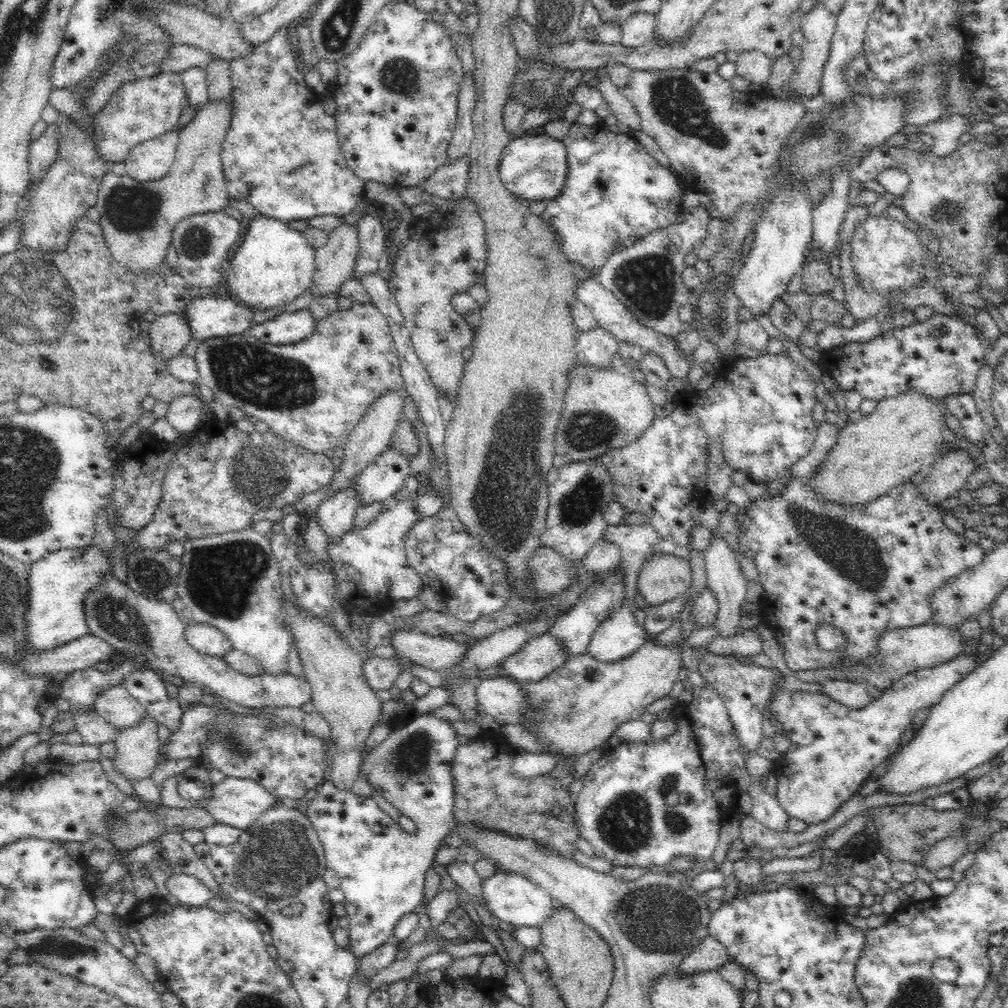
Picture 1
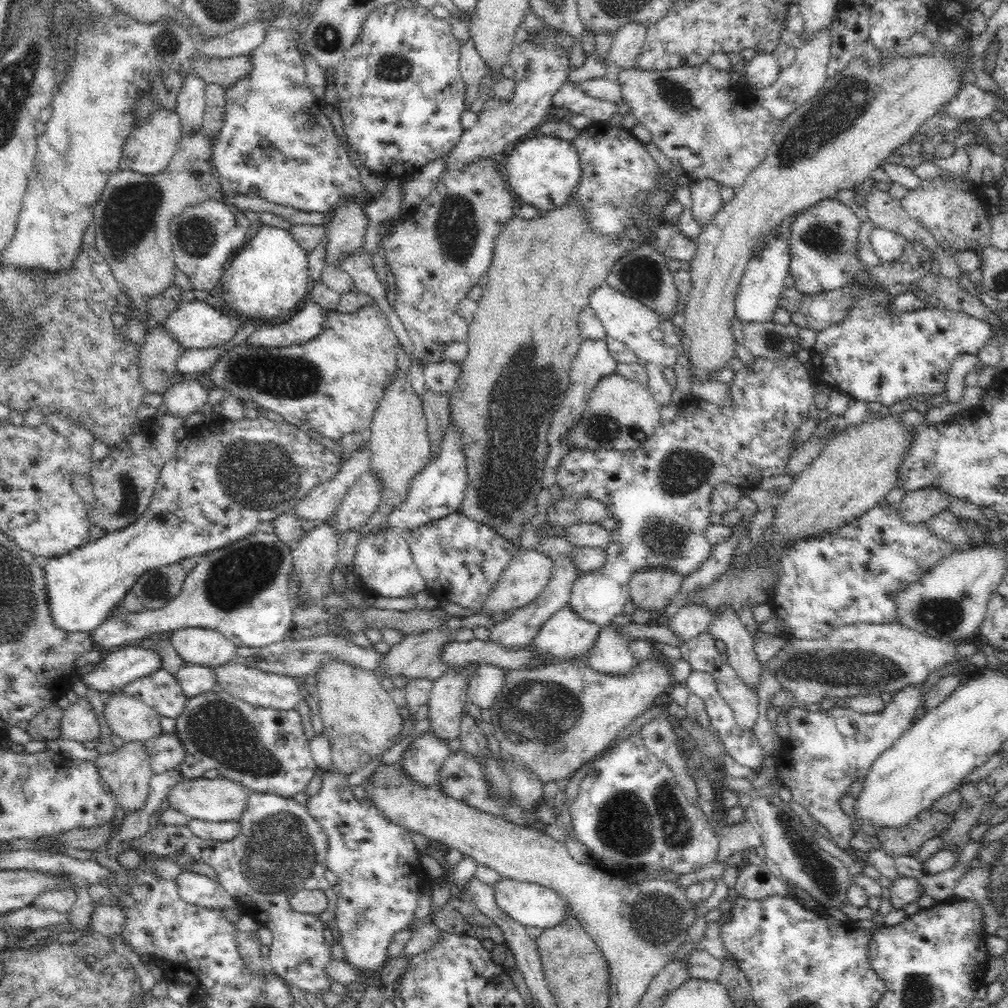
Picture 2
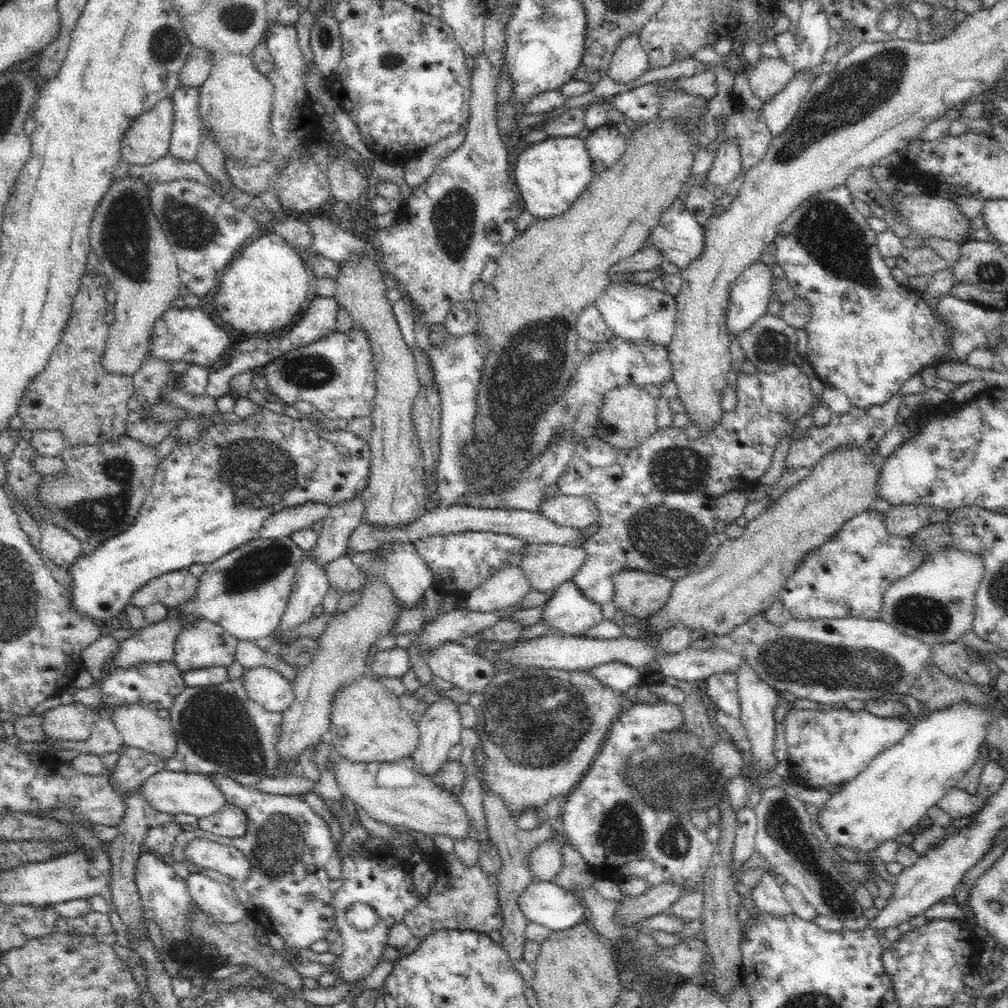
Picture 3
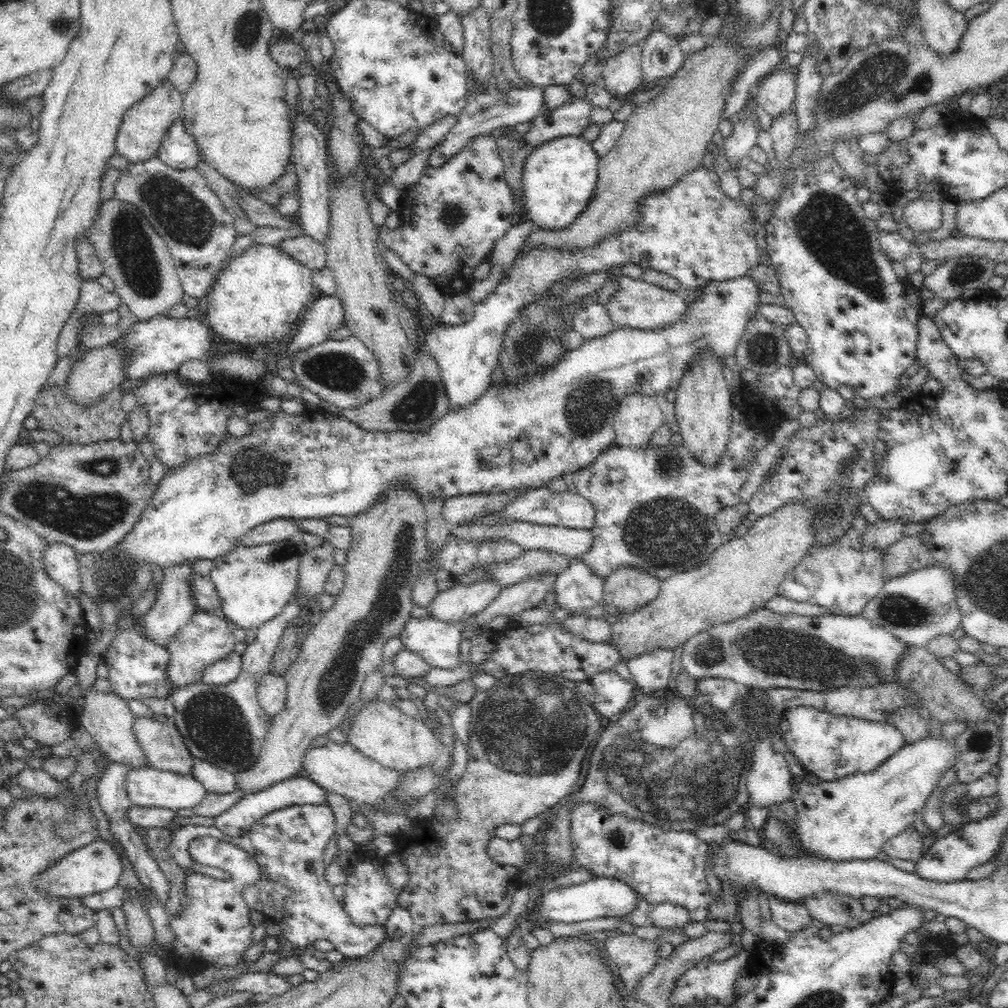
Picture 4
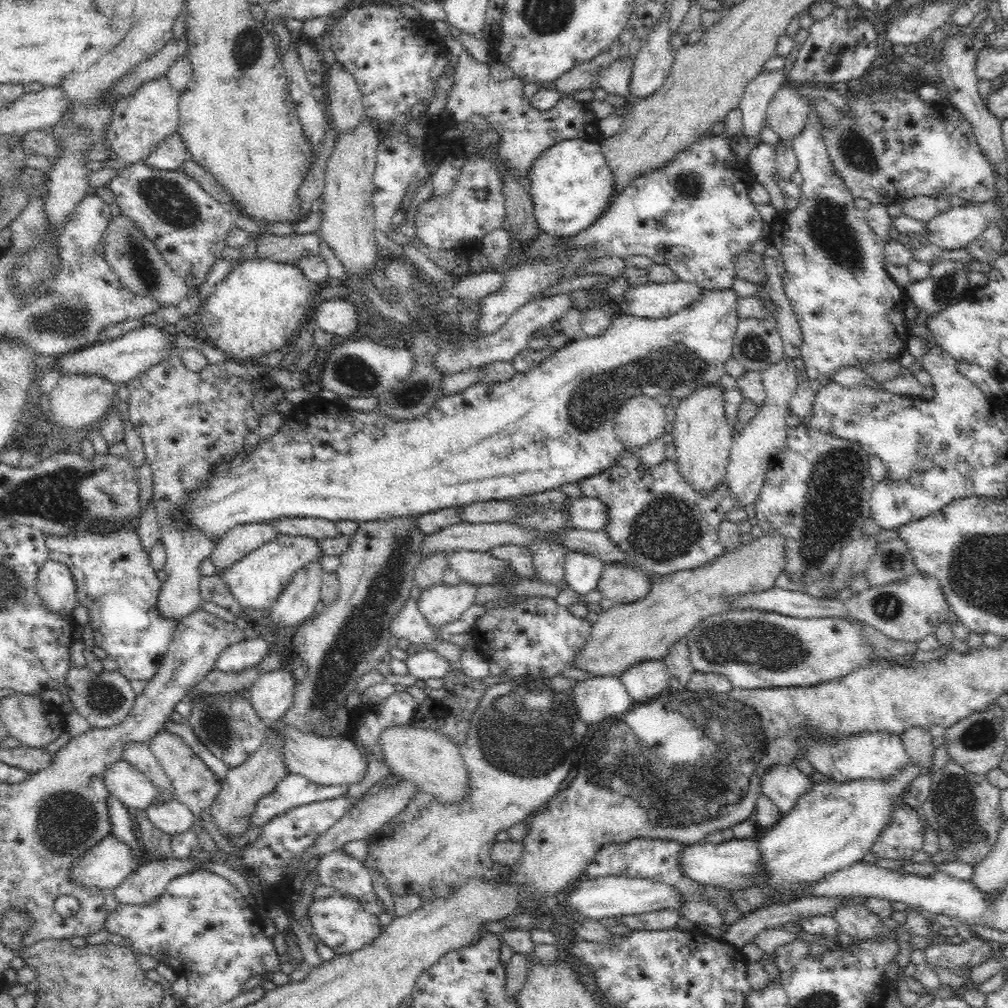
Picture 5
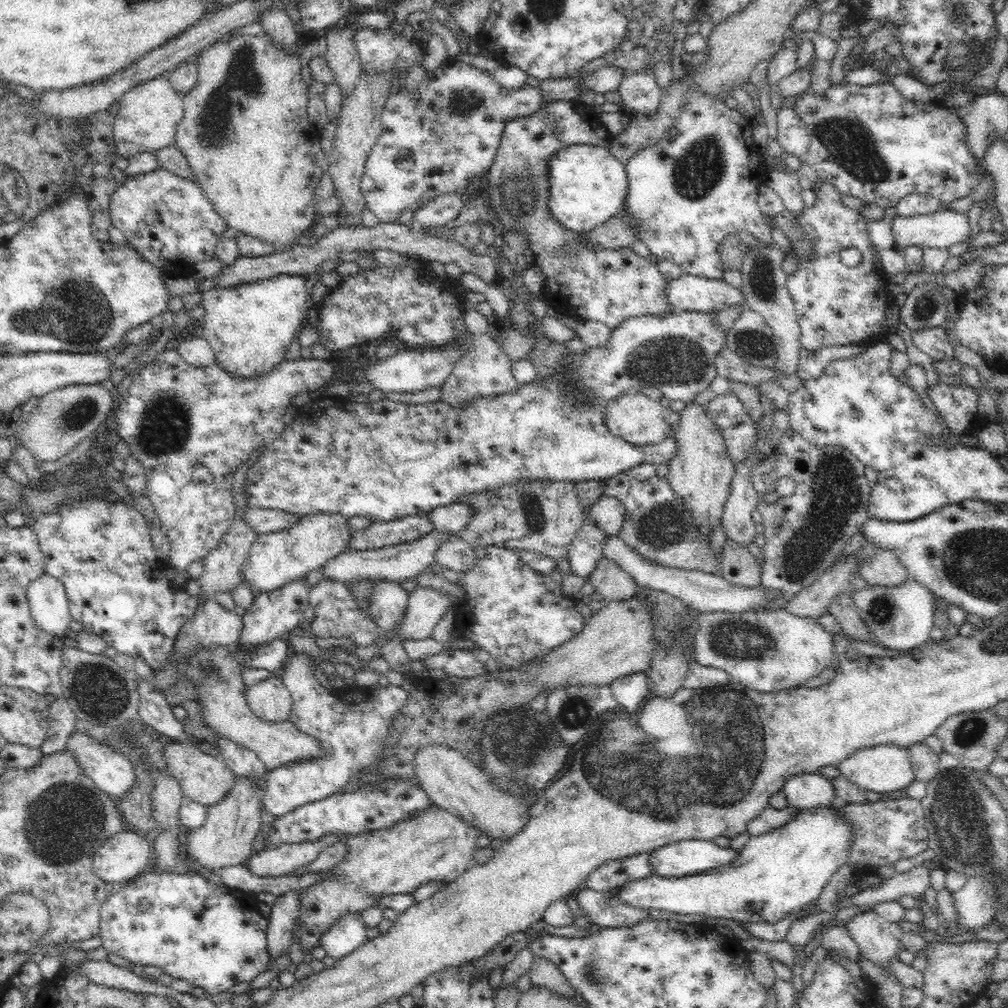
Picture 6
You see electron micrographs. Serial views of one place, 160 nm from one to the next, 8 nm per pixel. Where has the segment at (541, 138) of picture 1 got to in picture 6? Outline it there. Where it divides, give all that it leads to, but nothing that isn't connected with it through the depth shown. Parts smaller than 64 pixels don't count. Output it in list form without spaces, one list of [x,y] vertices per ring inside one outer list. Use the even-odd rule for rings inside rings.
[[[568,144],[556,150],[547,162],[548,211],[560,227],[569,232],[584,233],[618,215],[624,206],[628,179],[622,164],[604,147],[590,144]]]

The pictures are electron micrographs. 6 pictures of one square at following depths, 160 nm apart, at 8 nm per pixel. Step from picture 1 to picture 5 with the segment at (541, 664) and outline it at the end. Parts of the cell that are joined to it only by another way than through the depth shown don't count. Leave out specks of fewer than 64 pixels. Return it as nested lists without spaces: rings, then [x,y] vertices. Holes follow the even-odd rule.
[[[568,551],[565,556],[564,579],[569,589],[585,597],[597,590],[605,562],[595,556],[578,551]]]

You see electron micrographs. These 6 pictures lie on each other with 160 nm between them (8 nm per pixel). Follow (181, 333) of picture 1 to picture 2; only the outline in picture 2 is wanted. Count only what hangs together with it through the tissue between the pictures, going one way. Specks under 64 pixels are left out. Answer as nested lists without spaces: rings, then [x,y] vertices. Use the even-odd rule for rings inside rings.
[[[160,323],[144,336],[139,348],[140,383],[145,392],[164,394],[169,381],[177,373],[176,361],[184,348],[176,337]]]

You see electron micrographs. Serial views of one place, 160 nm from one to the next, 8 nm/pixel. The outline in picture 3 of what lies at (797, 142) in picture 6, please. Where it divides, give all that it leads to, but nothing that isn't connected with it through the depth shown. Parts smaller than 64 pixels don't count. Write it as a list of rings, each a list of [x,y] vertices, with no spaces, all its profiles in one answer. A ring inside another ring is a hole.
[[[762,56],[749,68],[749,85],[754,97],[768,100],[784,88],[794,74],[793,65],[780,58]]]

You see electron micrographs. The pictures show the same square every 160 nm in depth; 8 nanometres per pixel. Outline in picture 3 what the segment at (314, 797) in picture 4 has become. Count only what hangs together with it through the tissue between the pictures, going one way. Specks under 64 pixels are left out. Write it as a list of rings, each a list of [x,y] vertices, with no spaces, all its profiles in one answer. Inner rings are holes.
[[[226,803],[218,812],[199,818],[192,828],[206,831],[215,839],[234,838],[247,831],[247,820],[240,807]]]

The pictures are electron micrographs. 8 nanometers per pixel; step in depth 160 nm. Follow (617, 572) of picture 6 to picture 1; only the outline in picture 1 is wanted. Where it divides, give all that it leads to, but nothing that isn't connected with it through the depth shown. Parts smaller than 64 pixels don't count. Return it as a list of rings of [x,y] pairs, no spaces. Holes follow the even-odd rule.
[[[654,553],[640,567],[637,588],[647,606],[659,605],[682,596],[692,584],[688,558]]]

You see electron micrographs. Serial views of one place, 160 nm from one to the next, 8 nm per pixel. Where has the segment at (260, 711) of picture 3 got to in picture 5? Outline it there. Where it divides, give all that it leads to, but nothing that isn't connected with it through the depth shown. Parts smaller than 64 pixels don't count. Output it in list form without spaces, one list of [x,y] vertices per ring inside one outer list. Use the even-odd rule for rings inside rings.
[[[249,688],[237,692],[220,692],[220,694],[195,694],[189,692],[190,715],[186,720],[189,728],[202,744],[230,769],[243,764],[263,744],[267,736],[268,722],[258,717],[249,697]]]

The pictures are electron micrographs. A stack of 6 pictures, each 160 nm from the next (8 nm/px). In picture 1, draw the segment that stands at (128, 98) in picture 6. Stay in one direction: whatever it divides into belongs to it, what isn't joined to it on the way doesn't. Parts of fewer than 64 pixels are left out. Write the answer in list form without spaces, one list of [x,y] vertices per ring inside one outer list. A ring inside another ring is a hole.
[[[178,130],[137,144],[125,160],[127,175],[141,183],[163,179],[171,171],[179,143]]]

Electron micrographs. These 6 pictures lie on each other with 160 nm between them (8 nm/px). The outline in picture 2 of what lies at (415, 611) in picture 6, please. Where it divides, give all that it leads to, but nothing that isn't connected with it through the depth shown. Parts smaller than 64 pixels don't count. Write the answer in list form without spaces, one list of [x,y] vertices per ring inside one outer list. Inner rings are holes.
[[[520,547],[504,570],[497,587],[490,591],[482,608],[482,611],[490,618],[501,616],[502,612],[511,612],[513,609],[530,604],[550,582],[553,562],[551,558],[536,549]]]

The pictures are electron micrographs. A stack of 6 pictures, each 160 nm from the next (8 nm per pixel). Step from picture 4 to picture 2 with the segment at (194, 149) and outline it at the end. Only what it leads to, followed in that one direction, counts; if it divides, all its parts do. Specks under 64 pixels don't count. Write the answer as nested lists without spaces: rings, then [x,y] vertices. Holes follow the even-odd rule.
[[[193,72],[184,79],[175,108],[181,120],[183,132],[192,132],[203,125],[205,86],[206,82]]]

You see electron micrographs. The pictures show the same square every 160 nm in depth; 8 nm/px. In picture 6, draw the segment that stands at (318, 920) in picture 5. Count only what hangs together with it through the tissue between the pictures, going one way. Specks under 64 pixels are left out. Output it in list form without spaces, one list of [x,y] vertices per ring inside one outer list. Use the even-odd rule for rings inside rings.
[[[346,912],[326,932],[322,932],[318,942],[328,956],[338,959],[360,948],[369,939],[367,930],[360,912]]]

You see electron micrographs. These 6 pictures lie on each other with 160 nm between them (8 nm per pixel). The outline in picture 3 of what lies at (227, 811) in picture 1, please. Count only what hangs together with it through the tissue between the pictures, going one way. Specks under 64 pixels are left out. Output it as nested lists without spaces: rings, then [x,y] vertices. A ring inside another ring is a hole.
[[[166,769],[154,774],[152,778],[148,778],[144,784],[142,784],[142,795],[144,799],[148,801],[157,811],[168,813],[171,815],[178,814],[191,814],[196,818],[202,818],[210,816],[215,812],[218,812],[223,806],[226,806],[226,797],[224,793],[220,791],[220,787],[216,785],[216,782],[208,776],[202,774],[186,774],[185,772],[170,772]]]

